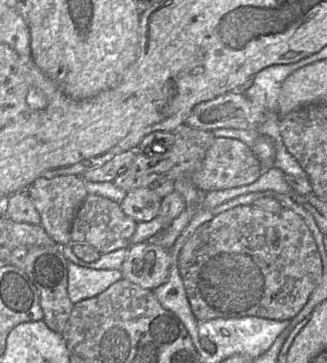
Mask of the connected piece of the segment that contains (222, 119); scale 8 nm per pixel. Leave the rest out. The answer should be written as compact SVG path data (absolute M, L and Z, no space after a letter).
M228 92L197 104L185 120L189 127L213 131L221 128L256 128L265 121L265 109L244 93Z

